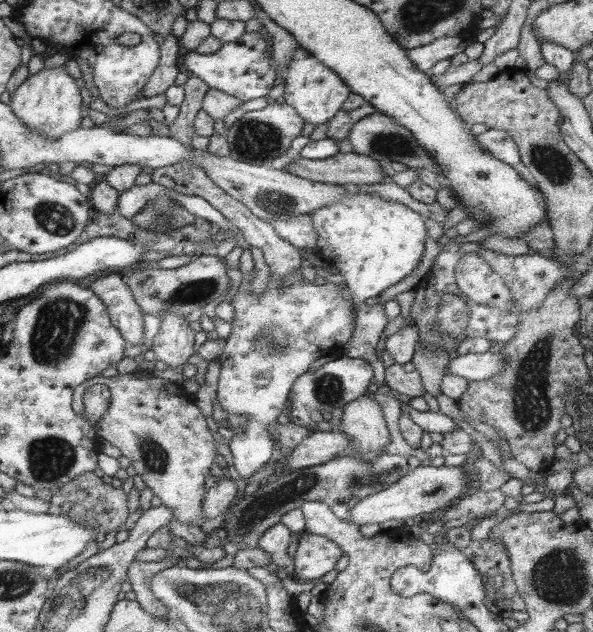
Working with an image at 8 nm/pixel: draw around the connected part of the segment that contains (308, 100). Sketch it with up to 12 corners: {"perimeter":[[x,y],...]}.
{"perimeter":[[302,47],[282,81],[304,123],[328,123],[350,95]]}

